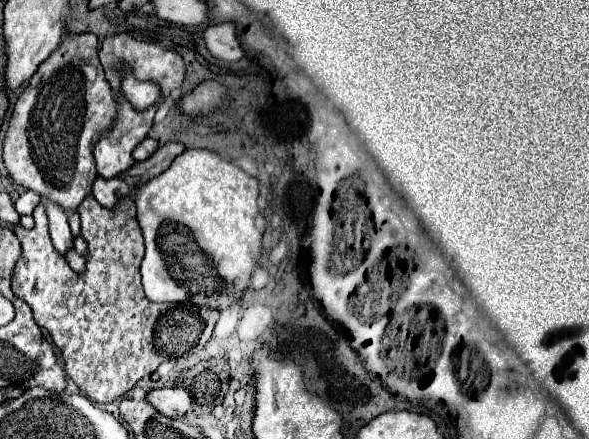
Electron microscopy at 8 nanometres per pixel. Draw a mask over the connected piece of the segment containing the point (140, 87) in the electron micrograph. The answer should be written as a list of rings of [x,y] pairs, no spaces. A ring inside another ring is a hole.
[[[129,71],[123,77],[123,95],[137,107],[137,109],[147,109],[155,99],[159,99],[159,87],[155,83],[141,83],[137,81]]]

